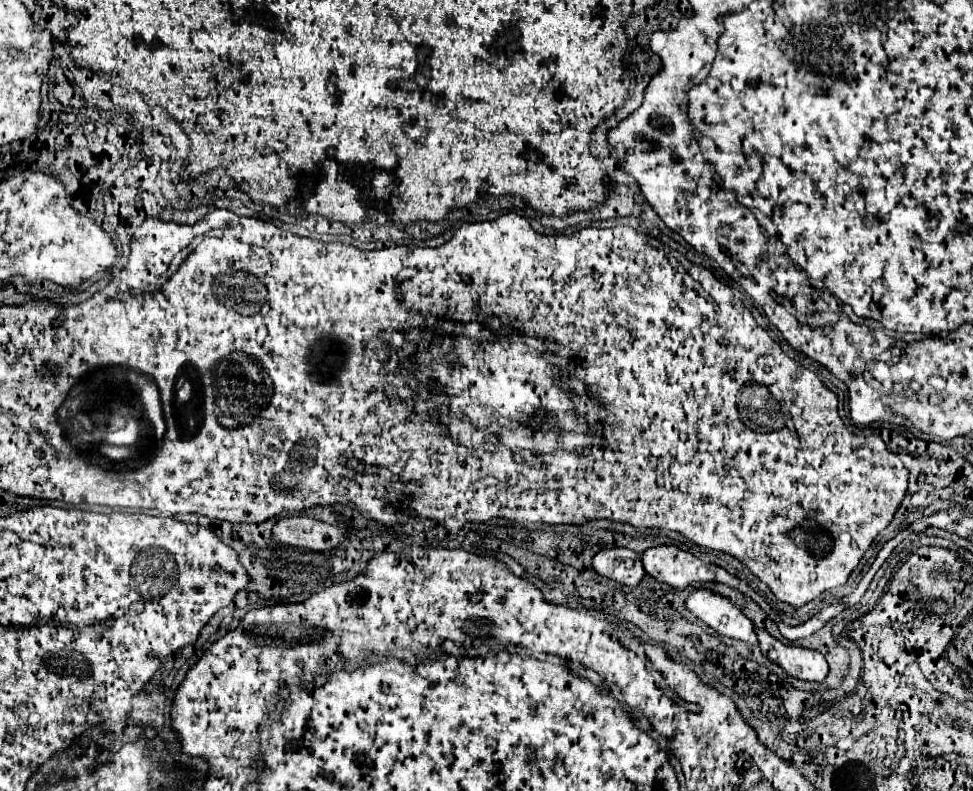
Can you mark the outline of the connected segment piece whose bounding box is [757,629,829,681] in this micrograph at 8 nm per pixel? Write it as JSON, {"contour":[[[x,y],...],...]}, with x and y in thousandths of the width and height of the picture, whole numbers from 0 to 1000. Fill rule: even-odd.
{"contour":[[[778,795],[782,823],[799,841],[803,841],[811,853],[825,858],[825,861],[846,861],[850,856],[852,841],[848,828],[838,820],[817,818],[813,813],[805,813],[792,805],[788,798]]]}

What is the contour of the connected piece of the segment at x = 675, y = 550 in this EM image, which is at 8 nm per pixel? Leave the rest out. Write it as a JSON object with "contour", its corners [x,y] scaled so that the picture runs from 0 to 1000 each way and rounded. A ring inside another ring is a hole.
{"contour":[[[694,689],[667,692],[661,699],[661,717],[669,729],[694,745],[704,745],[718,735],[733,735],[737,724],[737,714],[725,712]]]}

